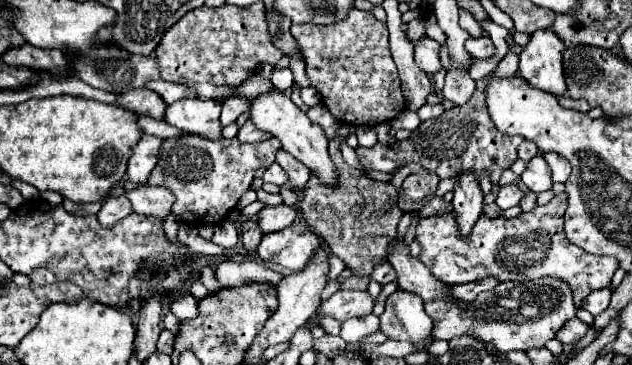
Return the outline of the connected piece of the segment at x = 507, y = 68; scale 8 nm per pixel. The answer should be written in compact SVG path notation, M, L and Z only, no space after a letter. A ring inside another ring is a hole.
M510 50L506 56L504 56L504 60L498 64L498 68L494 70L494 74L502 74L502 76L512 76L512 74L516 74L518 72L518 56Z

